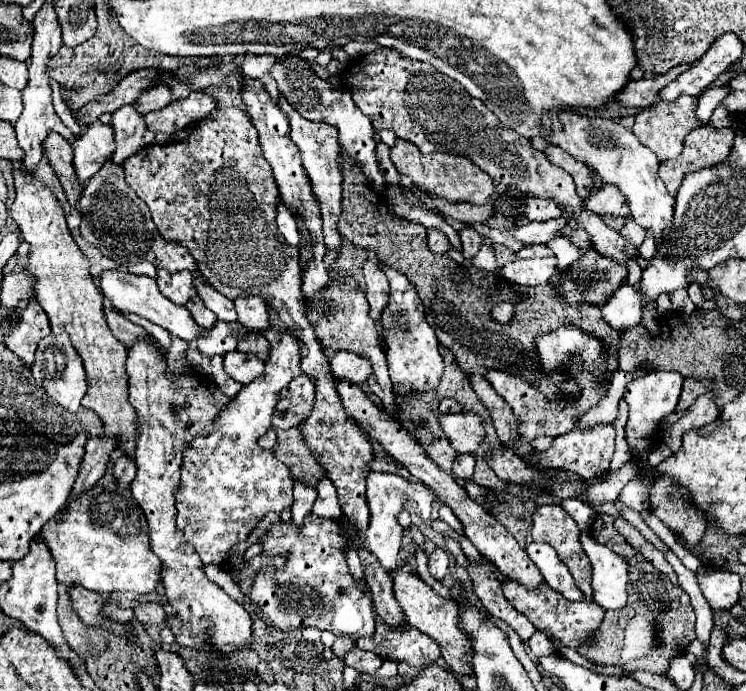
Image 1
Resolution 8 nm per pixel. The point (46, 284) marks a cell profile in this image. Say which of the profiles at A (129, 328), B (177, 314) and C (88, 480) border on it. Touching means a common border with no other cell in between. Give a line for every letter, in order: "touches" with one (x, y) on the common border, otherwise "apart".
A: touches (111, 331)
B: touches (98, 288)
C: touches (114, 439)

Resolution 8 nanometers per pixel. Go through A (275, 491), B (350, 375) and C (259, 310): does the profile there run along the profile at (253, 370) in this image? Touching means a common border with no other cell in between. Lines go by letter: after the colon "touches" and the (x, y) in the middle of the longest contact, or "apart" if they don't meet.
A: touches (258, 376)
B: apart
C: apart

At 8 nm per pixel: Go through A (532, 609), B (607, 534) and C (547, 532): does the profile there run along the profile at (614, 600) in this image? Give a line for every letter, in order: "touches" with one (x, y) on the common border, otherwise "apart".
A: touches (599, 605)
B: touches (622, 557)
C: touches (590, 565)

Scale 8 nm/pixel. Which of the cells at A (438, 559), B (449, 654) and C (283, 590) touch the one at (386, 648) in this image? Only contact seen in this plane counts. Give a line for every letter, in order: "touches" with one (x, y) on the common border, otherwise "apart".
A: apart
B: touches (426, 635)
C: touches (371, 635)

